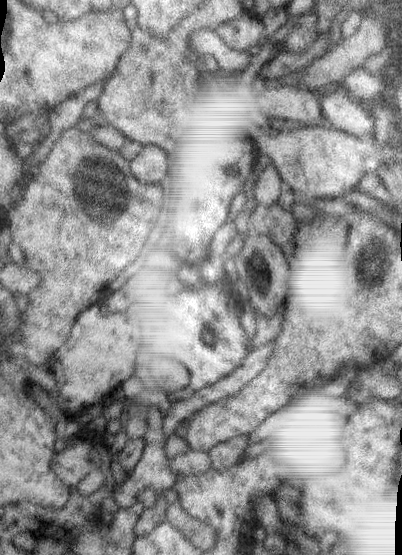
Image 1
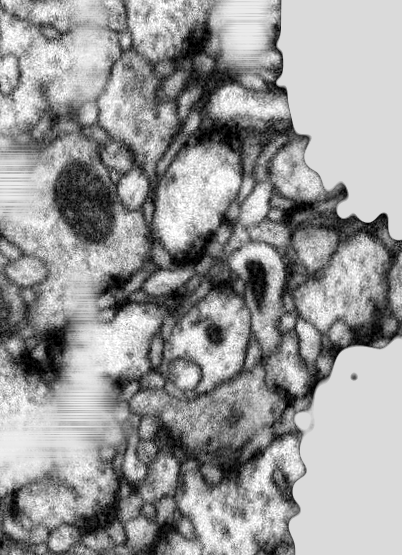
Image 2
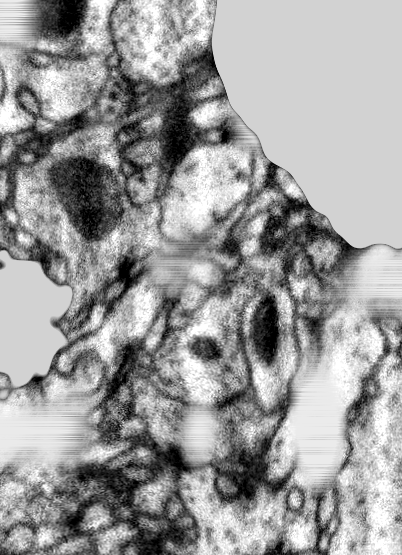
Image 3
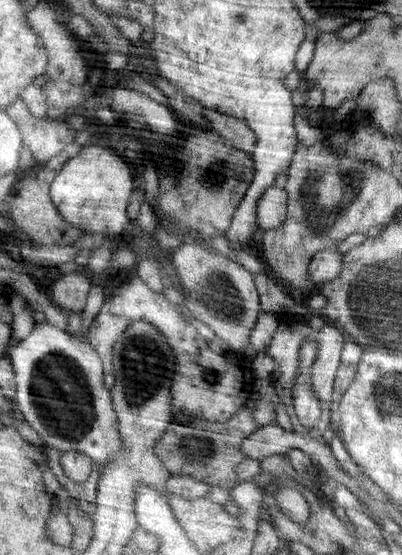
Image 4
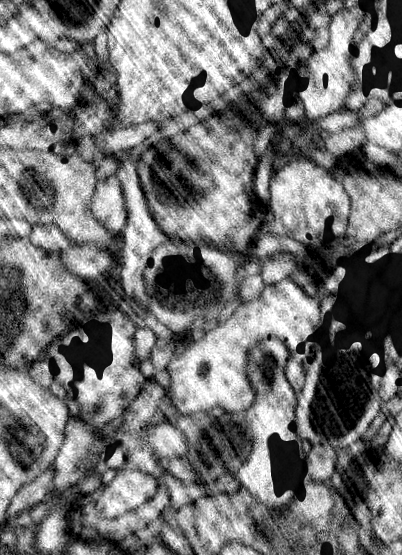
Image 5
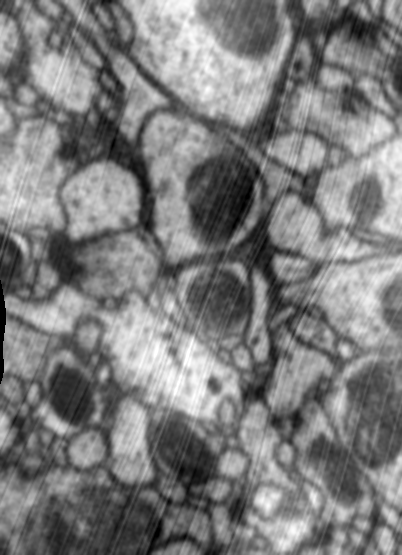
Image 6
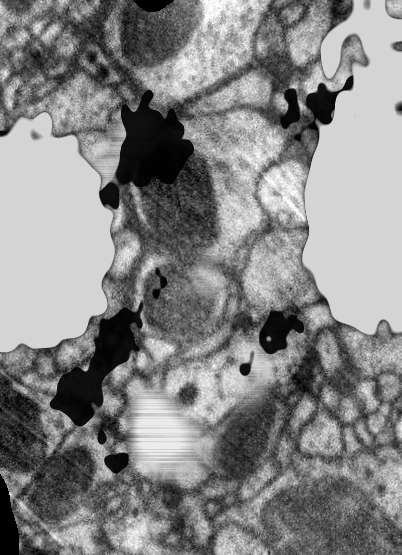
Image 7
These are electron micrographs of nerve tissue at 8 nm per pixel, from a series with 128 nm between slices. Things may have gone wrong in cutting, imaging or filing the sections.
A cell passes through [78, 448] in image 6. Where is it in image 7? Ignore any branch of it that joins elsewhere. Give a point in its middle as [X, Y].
[323, 436]

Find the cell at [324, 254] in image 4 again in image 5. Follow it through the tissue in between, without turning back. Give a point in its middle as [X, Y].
[85, 261]

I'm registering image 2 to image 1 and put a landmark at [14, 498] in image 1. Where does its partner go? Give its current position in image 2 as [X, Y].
[22, 483]

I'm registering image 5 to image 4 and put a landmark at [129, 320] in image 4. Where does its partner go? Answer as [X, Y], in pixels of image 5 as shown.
[279, 317]

